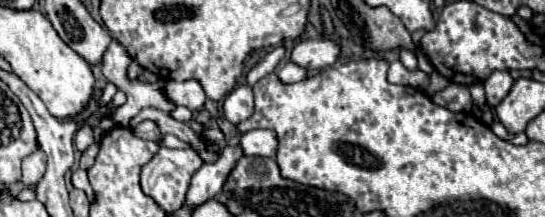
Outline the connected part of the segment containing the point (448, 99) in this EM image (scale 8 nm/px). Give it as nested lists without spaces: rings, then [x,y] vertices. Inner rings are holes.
[[[448,84],[442,92],[432,96],[432,102],[452,112],[470,112],[474,106],[468,88],[462,84]]]

